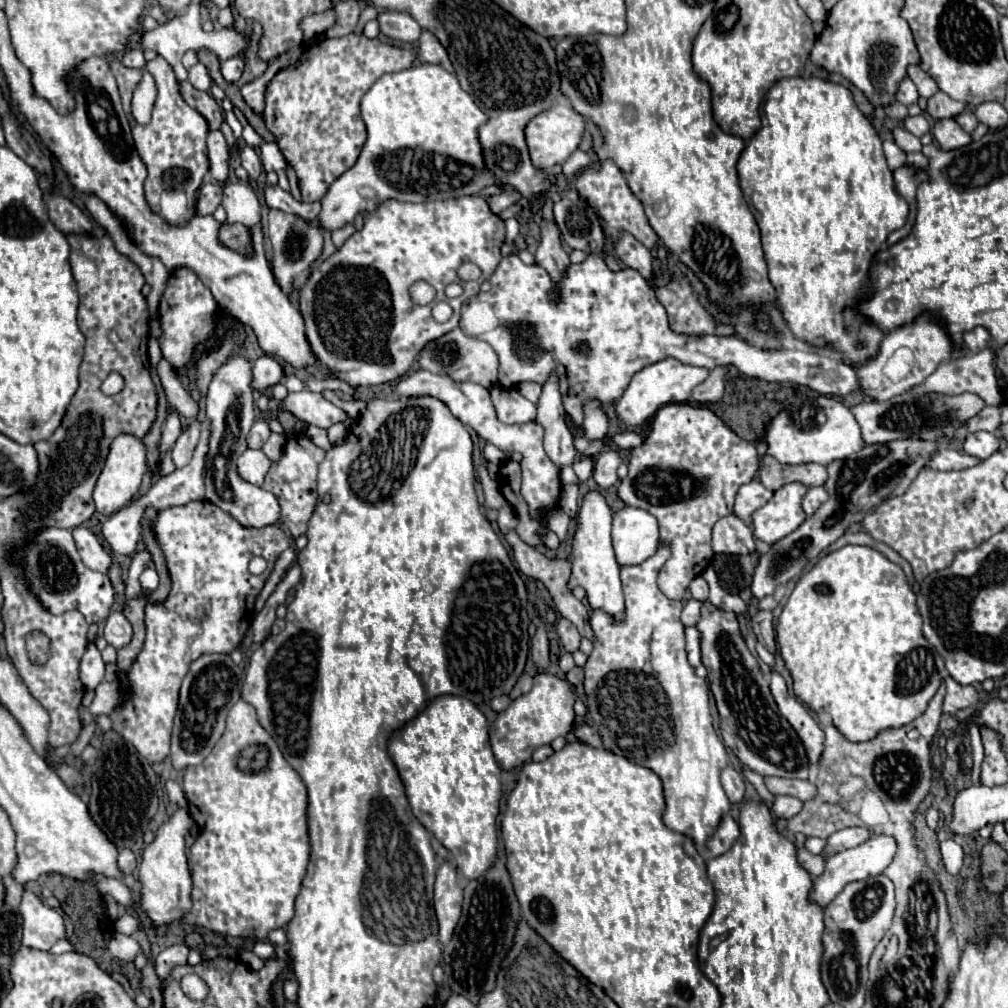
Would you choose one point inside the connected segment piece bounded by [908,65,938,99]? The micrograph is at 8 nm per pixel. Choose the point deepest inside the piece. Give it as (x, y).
(926, 87)

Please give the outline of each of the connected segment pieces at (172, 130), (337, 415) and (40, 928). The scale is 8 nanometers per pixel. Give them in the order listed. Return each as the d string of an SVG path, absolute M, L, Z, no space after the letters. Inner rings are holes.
M156 57L153 61L146 63L146 67L144 67L144 71L149 71L154 75L158 88L158 98L154 103L152 121L148 125L138 125L130 115L130 99L132 99L134 87L138 85L138 81L142 77L142 69L128 69L120 61L112 61L110 69L118 81L122 105L128 115L130 127L132 127L136 151L148 169L146 199L148 199L152 211L159 214L167 223L184 226L188 221L187 218L194 217L194 213L196 213L196 191L200 189L202 179L210 169L208 147L206 147L208 121L196 109L192 109L190 105L184 103L184 99L180 97L178 81L174 77L172 67L162 57ZM172 187L182 187L182 189L174 190ZM185 194L190 195L188 200Z
M308 389L298 393L288 393L286 399L280 403L278 411L288 411L296 415L300 421L308 425L318 425L322 429L328 429L334 423L344 423L350 427L352 419L336 405L332 405L328 399L322 397L322 393L312 393Z
M26 891L20 903L20 915L24 919L24 937L22 945L28 949L38 951L50 951L50 947L66 939L66 927L64 919L58 911L44 905L38 895L32 891Z

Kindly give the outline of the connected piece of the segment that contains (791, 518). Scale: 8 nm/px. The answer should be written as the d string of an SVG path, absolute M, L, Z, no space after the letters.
M796 483L780 487L774 497L752 515L754 537L772 545L790 535L806 519L800 509L800 501L806 491L808 489L804 489L804 485Z

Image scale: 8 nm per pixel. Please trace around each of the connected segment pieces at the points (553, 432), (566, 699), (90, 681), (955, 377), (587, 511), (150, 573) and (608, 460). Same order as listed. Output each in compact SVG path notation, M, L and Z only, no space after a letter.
M550 377L542 387L536 421L544 427L544 451L552 459L552 463L558 469L572 465L576 449L572 433L566 425L566 413L562 407L562 397L556 385L556 377Z
M548 673L536 675L532 691L514 699L508 709L496 715L494 727L490 731L490 743L498 765L504 771L518 769L522 763L530 761L536 747L552 743L560 735L568 735L574 723L574 701L576 695L572 693L572 687L566 681Z
M94 643L88 645L80 661L80 681L86 689L96 689L98 683L104 681L104 661Z
M982 349L978 353L970 353L970 355L960 355L954 357L950 361L944 361L928 379L926 383L918 385L912 389L914 393L976 393L978 397L982 397L986 401L986 405L1002 405L1004 401L1004 393L998 387L996 375L994 375L994 351L992 349Z
M588 491L582 497L580 509L578 509L578 523L572 539L572 573L568 579L568 589L574 589L576 585L584 587L594 597L594 607L604 609L606 613L612 613L616 619L622 619L624 615L624 595L620 585L620 565L614 557L614 549L610 543L610 525L612 525L612 509L608 507L606 499L598 491Z
M144 569L144 573L140 575L140 583L146 591L154 591L158 587L158 575L154 569Z
M606 451L600 457L596 457L596 465L594 465L594 479L600 487L612 487L618 477L616 477L616 469L622 463L618 451Z

